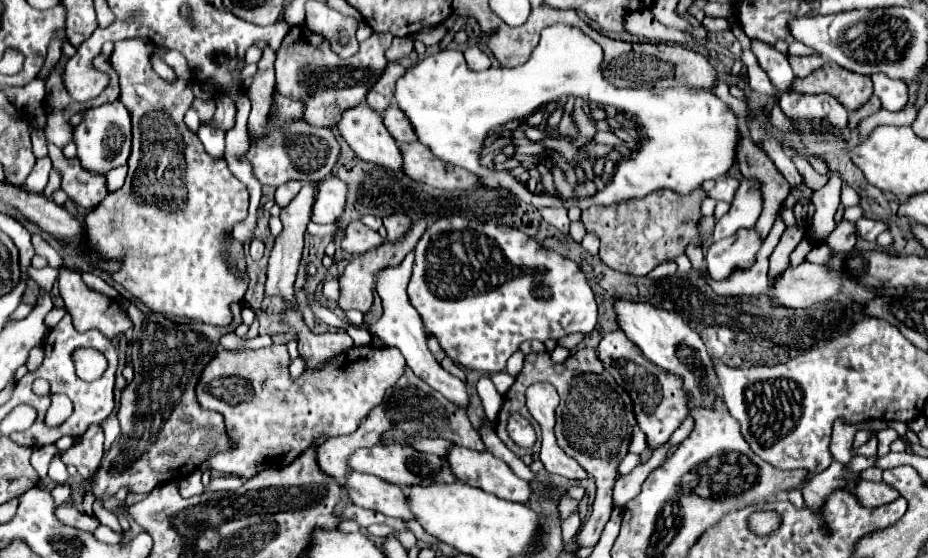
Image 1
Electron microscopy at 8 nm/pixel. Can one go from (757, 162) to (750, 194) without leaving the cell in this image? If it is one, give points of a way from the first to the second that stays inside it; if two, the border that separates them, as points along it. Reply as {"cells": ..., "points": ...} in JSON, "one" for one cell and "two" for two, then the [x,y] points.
{"cells":"two","points":[[743,177],[751,178],[753,180],[761,182],[761,197],[763,197],[763,210],[761,211],[760,217],[758,218],[755,227]]}

